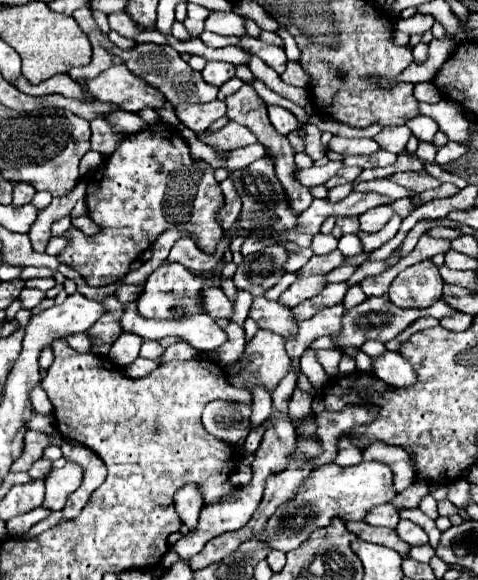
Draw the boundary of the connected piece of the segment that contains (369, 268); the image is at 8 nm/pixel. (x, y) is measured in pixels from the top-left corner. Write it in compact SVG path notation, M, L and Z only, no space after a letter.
M365 260L357 270L355 274L349 278L349 284L357 284L359 280L363 280L365 276L377 276L379 272L383 272L387 266L387 260L381 260L381 262L373 262L373 260Z

